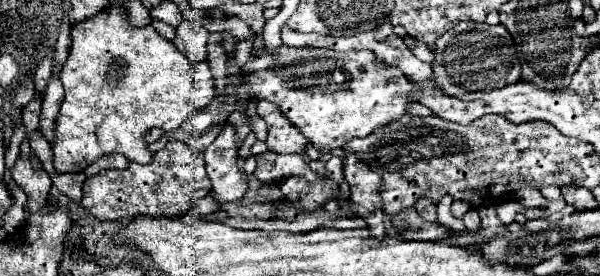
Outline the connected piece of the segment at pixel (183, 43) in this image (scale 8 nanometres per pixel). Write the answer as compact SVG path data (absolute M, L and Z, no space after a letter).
M182 21L176 27L176 37L172 43L192 63L202 63L202 61L206 61L206 39L208 39L208 35L210 33L204 27L200 27L198 23Z

